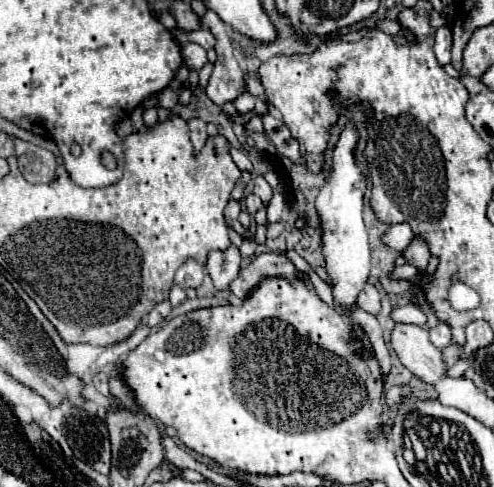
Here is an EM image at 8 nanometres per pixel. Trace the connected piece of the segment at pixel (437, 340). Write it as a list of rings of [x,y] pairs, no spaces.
[[[439,323],[437,327],[431,327],[431,329],[429,329],[429,337],[431,337],[431,343],[433,343],[435,347],[443,349],[443,347],[449,345],[449,339],[451,339],[449,327],[447,327],[445,323]]]

